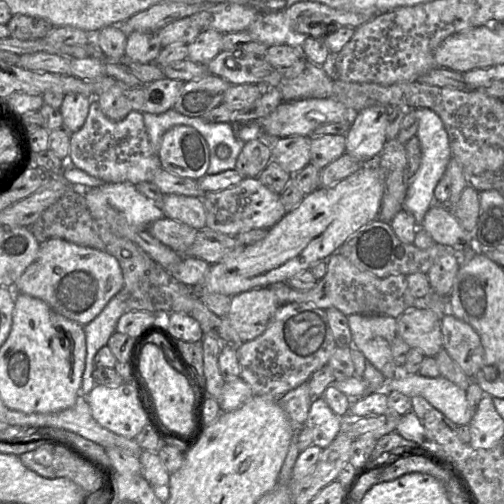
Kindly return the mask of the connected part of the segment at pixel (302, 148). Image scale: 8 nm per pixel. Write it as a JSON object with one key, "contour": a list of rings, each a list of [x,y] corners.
{"contour":[[[289,136],[270,143],[273,160],[294,175],[310,164],[310,136]]]}

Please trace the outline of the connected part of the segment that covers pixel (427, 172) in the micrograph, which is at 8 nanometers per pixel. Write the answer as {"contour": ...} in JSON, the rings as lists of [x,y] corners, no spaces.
{"contour":[[[416,108],[415,113],[419,123],[416,137],[421,146],[421,163],[417,172],[410,178],[403,209],[409,211],[414,216],[417,225],[421,227],[426,212],[433,204],[437,204],[434,202],[434,191],[452,158],[452,150],[448,133],[440,116],[429,108]]]}

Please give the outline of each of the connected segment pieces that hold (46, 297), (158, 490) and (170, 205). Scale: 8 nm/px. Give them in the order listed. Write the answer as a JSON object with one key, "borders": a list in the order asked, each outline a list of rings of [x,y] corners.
{"borders":[[[[49,238],[40,243],[37,258],[14,283],[13,291],[41,299],[55,312],[84,326],[122,290],[123,284],[122,270],[114,256],[61,238]]],[[[143,450],[139,455],[141,474],[155,495],[166,503],[170,496],[170,473],[163,466],[157,452]]],[[[165,194],[159,203],[164,216],[196,230],[206,228],[206,211],[201,198],[179,194]]]]}

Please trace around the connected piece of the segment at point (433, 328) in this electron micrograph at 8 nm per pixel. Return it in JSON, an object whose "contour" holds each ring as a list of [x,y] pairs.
{"contour":[[[411,307],[397,318],[397,336],[429,357],[443,349],[441,318],[432,310]]]}

